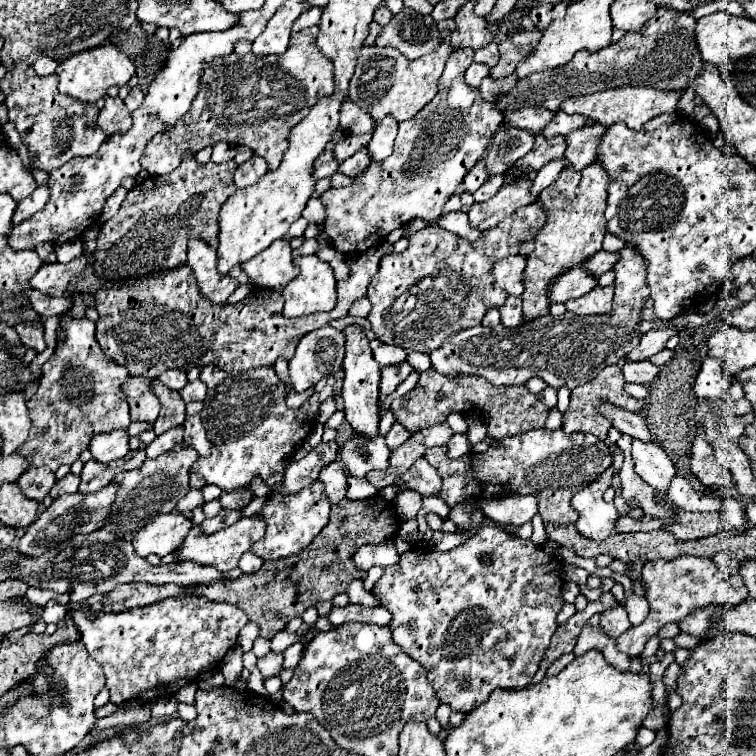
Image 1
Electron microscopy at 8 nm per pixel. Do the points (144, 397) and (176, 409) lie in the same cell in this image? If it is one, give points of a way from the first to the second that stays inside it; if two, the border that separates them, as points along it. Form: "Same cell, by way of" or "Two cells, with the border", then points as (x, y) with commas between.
Two cells, with the border (153, 379), (153, 391), (156, 393), (156, 396), (160, 399), (161, 402), (161, 410), (158, 419), (153, 423)

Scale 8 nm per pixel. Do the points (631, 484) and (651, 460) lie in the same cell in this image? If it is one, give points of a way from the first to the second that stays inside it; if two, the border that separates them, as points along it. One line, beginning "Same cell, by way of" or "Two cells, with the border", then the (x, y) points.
Two cells, with the border (632, 458), (636, 474), (654, 489), (659, 501), (676, 514)

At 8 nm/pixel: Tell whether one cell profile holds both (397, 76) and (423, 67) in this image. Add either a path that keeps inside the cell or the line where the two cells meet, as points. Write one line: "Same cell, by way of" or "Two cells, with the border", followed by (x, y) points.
Same cell, by way of (411, 77)

